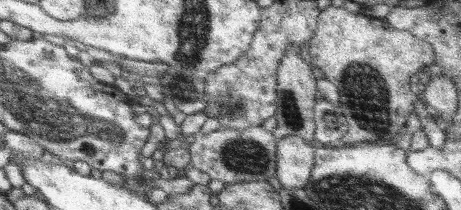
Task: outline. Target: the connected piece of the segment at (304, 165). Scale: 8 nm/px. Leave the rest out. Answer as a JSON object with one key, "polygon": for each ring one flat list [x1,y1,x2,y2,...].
{"polygon":[[282,136,276,144,275,175,283,187,302,189,310,180,313,167,313,146,302,136]]}

